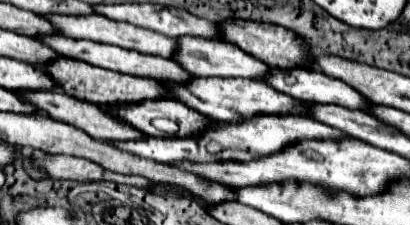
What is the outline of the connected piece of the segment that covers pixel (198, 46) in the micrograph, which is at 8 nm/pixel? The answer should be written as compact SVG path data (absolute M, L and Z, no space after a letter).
M184 36L178 38L178 52L174 58L184 70L196 76L220 76L220 78L250 78L250 80L264 80L270 66L262 60L254 58L252 54L246 54L236 44L224 42L224 40L204 40L204 38L192 38Z

